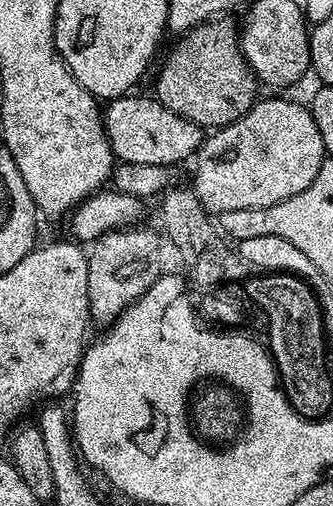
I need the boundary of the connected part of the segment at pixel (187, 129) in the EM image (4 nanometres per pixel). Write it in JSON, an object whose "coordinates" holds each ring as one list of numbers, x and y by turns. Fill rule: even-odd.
{"coordinates":[[153,96,115,97,105,106,102,126,106,128,108,143,119,162,160,163,181,166,197,154,204,140,203,126,192,123,172,111,168,111]]}

